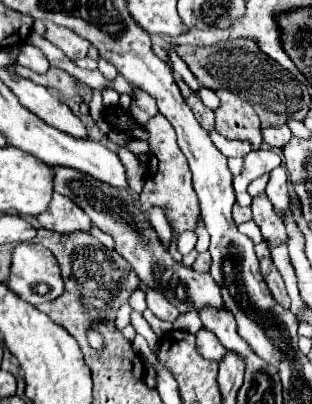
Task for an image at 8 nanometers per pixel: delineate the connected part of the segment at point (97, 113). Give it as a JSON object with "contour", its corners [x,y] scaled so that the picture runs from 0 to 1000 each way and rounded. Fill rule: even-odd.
{"contour":[[[333,218],[304,220],[298,228],[298,240],[285,255],[285,282],[292,290],[314,300],[330,292],[333,262],[327,260],[327,228]]]}

